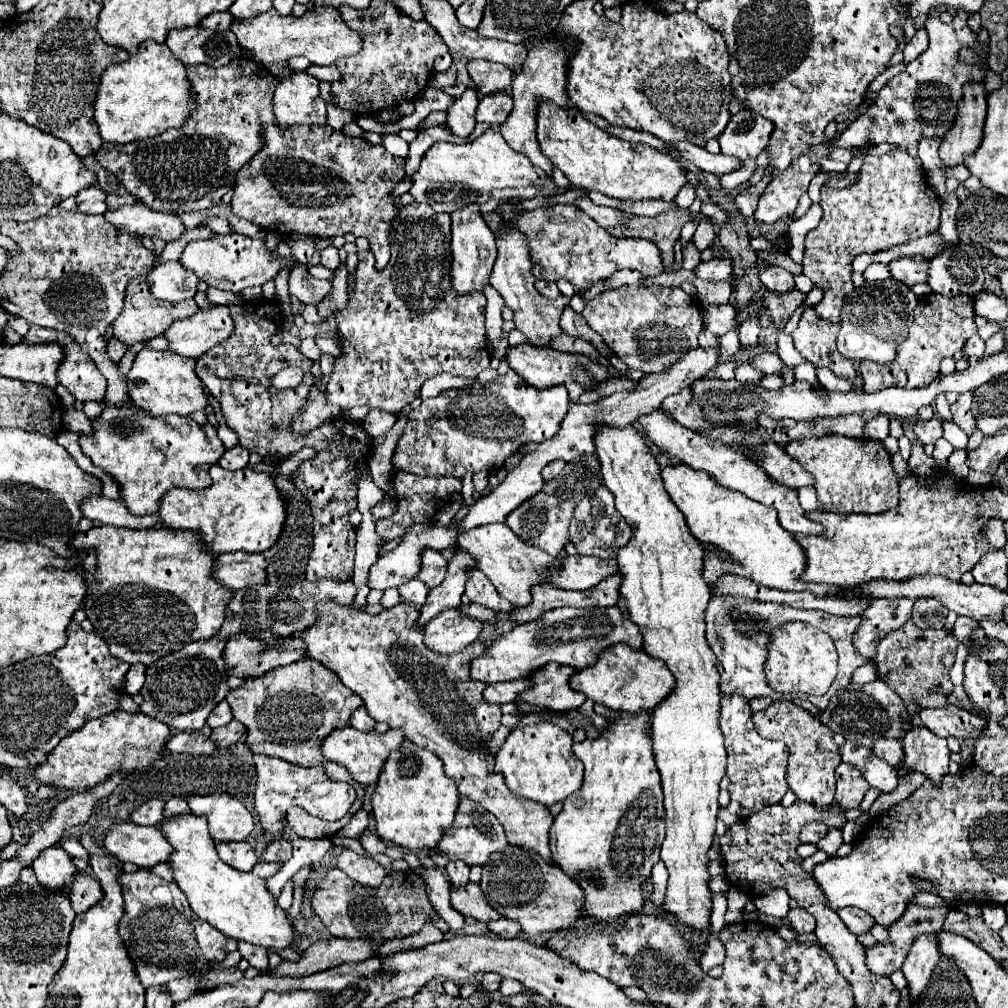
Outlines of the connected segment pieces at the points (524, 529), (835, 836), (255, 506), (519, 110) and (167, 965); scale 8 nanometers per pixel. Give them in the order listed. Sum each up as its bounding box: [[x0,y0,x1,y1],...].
[[506,454,602,558],[818,828,842,856],[158,464,284,554],[500,42,570,174],[120,870,236,988]]

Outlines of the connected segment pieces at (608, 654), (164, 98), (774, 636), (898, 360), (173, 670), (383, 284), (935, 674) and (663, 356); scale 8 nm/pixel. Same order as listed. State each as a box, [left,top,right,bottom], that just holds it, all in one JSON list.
[[570,644,674,712],[94,40,192,144],[764,622,836,696],[860,294,978,392],[140,618,240,730],[326,202,490,414],[874,620,972,714],[582,286,704,374]]

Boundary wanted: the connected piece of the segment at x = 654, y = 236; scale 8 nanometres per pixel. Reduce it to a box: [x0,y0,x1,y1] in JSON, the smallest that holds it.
[624,210,690,264]

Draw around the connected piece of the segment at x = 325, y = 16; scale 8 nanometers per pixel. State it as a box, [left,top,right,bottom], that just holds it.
[230,6,362,64]

